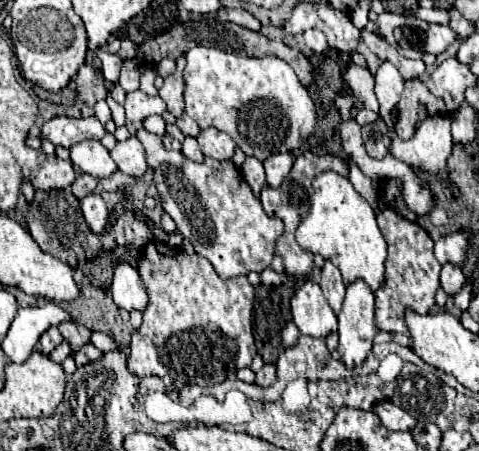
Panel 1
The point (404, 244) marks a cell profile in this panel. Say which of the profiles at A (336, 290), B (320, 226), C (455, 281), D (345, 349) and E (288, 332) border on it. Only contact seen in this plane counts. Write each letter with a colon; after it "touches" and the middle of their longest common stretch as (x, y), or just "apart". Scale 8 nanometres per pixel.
A: apart
B: touches (387, 253)
C: touches (439, 275)
D: touches (374, 311)
E: apart

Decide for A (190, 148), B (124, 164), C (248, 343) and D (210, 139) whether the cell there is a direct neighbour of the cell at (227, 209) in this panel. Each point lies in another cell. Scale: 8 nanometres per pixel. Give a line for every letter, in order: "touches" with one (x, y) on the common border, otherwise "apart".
A: touches (190, 158)
B: touches (144, 151)
C: touches (215, 269)
D: touches (218, 159)

